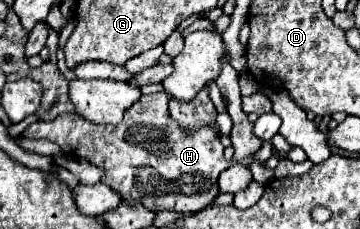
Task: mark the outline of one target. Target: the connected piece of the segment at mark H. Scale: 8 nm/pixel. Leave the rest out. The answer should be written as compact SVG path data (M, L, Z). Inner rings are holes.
M166 93L142 95L142 99L124 113L118 125L96 125L76 113L58 115L54 121L36 121L28 125L22 137L48 139L60 145L66 155L70 147L74 147L76 155L104 169L102 183L116 189L126 201L140 201L156 213L200 211L218 195L216 179L220 171L234 165L234 161L224 161L224 145L216 129L202 127L194 133L182 133L168 115L168 102ZM104 143L108 143L108 147L104 147Z

